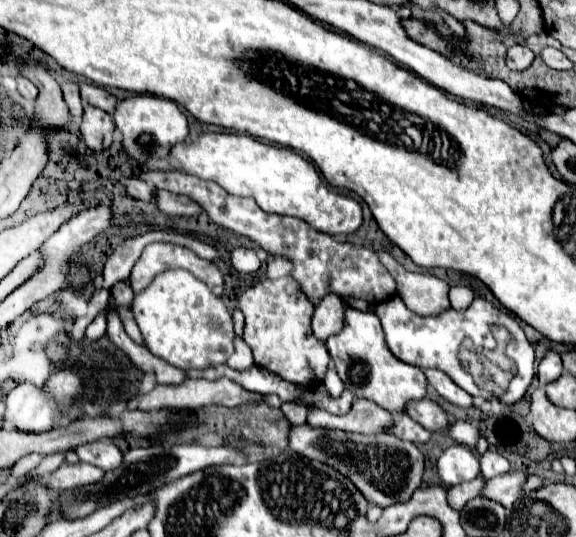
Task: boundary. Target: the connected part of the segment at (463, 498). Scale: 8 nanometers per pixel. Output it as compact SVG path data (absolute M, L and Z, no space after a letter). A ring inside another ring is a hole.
M478 476L478 478L474 478L474 480L470 480L470 482L462 482L462 484L458 484L458 486L452 486L450 490L448 490L448 500L452 502L452 506L458 510L460 506L464 506L464 502L468 502L470 498L476 498L476 496L480 496L480 492L482 492L482 488L486 486L486 478L484 476Z

